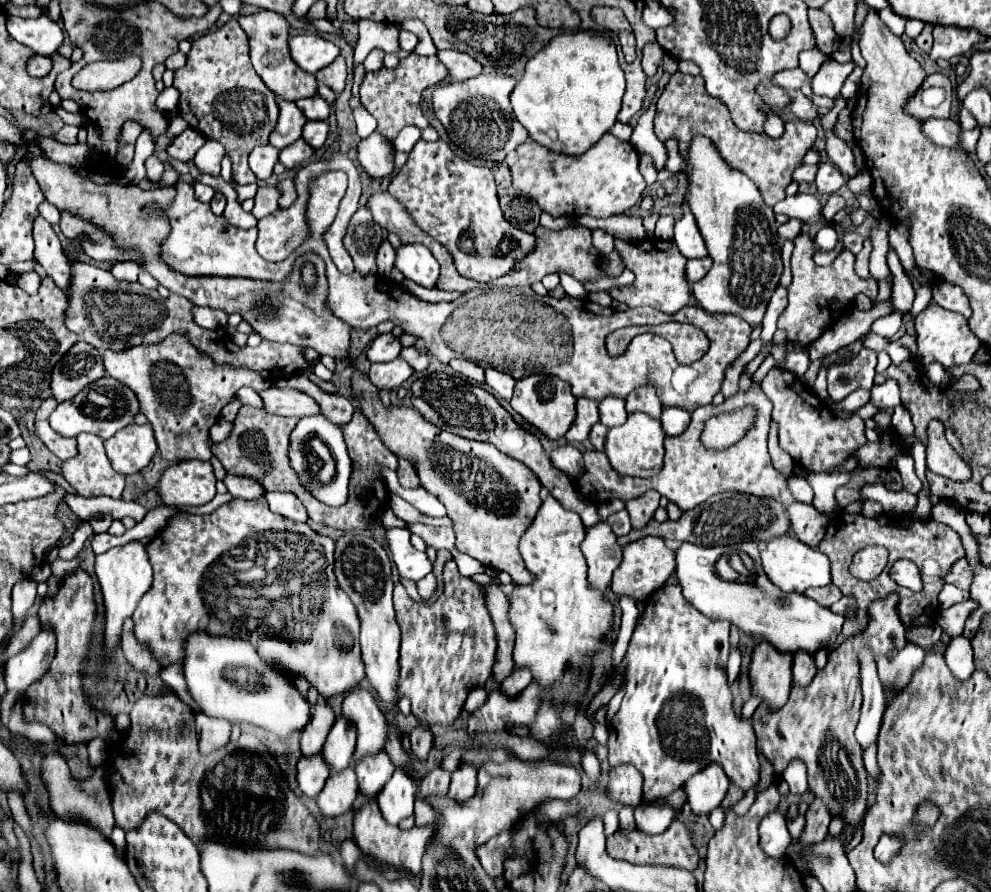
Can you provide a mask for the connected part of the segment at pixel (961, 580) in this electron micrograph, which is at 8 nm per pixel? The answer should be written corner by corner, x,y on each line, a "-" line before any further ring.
960,559
960,561
954,563
950,573
944,577
944,581
952,583
952,585
956,585
960,589
970,589
970,585
974,581
974,571
972,571
972,567
968,565
966,559

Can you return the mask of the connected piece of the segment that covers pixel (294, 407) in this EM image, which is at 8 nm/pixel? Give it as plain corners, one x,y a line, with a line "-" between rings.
270,387
260,393
264,399
264,409
272,415
282,417
304,417
304,415
318,415
320,405
306,393
296,389
278,389

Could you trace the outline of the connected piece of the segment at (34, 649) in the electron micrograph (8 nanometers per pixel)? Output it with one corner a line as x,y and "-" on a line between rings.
42,625
42,631
32,639
32,643
20,653
12,655
4,665
4,681
8,691
22,693
28,685
38,681
44,671
48,671
48,663
56,653
56,637
48,627

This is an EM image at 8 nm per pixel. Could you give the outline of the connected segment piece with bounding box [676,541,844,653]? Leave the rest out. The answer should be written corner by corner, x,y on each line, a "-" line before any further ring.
746,541
744,553
754,561
754,569
748,571
748,581
726,581
718,573
718,559
730,553
738,553
738,545
734,547
698,547
692,543
682,543
676,549
676,577
682,585
682,595
692,603
702,615
710,619
726,619
748,635
760,635
770,641
780,651
808,651
816,653
828,645
834,645
840,629
844,625
844,617
832,613
830,609
818,605
806,595
784,593
776,585
768,583
768,577
762,571
758,543

